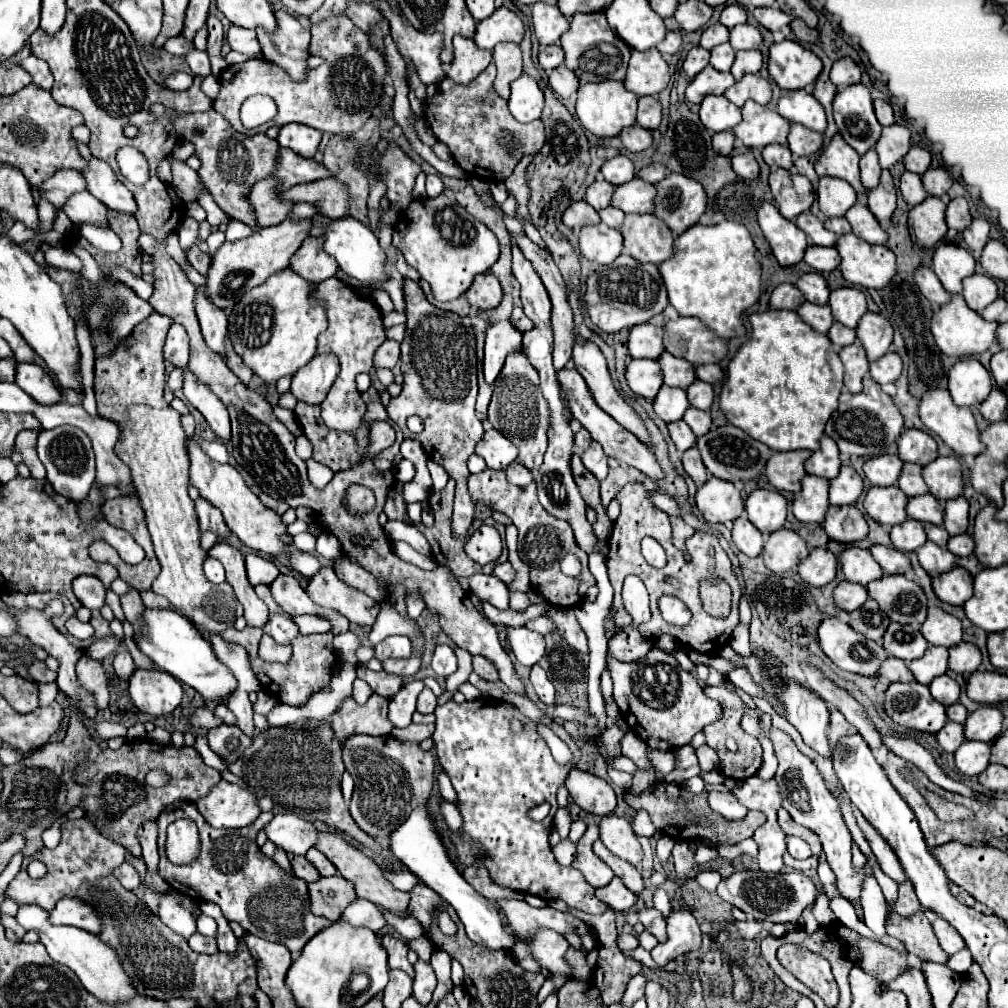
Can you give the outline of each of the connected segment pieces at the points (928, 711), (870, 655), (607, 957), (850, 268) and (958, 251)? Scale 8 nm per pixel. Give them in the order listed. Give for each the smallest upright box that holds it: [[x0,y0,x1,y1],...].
[[882,682,946,734],[818,618,886,676],[572,908,642,1004],[834,234,896,288],[932,242,974,294]]

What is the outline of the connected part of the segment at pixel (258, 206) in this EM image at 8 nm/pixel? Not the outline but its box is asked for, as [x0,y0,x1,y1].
[248,178,292,228]

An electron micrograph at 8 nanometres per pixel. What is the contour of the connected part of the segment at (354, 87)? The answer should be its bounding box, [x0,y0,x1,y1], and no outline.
[212,16,386,134]

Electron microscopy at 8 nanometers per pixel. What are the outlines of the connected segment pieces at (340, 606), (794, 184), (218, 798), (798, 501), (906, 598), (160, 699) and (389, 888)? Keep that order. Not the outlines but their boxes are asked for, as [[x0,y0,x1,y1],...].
[[306,568,380,626],[770,168,814,222],[194,780,260,828],[792,474,828,522],[866,574,926,624],[128,670,182,716],[316,832,408,918]]

